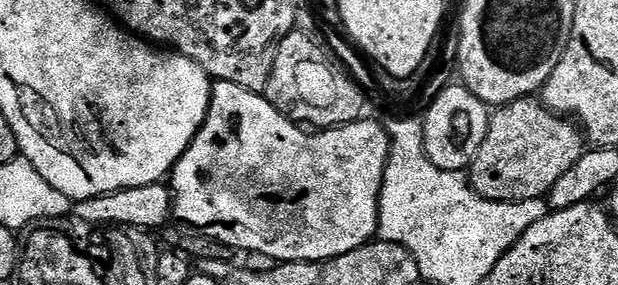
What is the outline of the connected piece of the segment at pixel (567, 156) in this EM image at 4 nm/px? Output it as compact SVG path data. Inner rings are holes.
M529 96L499 107L488 119L486 140L470 167L472 189L486 200L521 202L544 198L559 178L584 155L586 138L575 121Z

